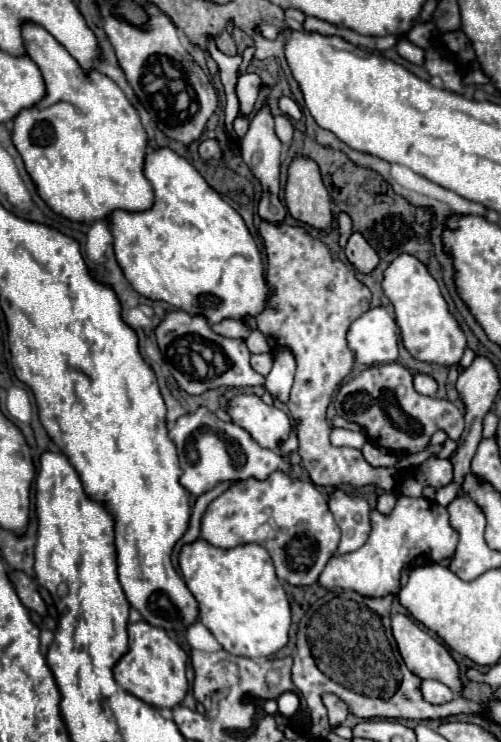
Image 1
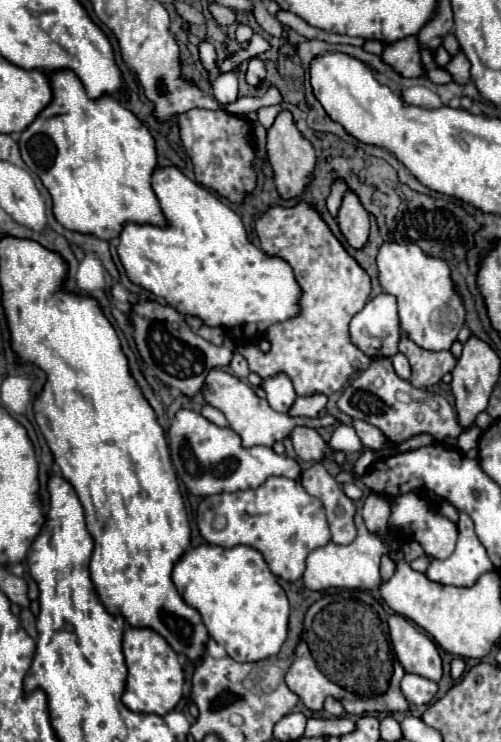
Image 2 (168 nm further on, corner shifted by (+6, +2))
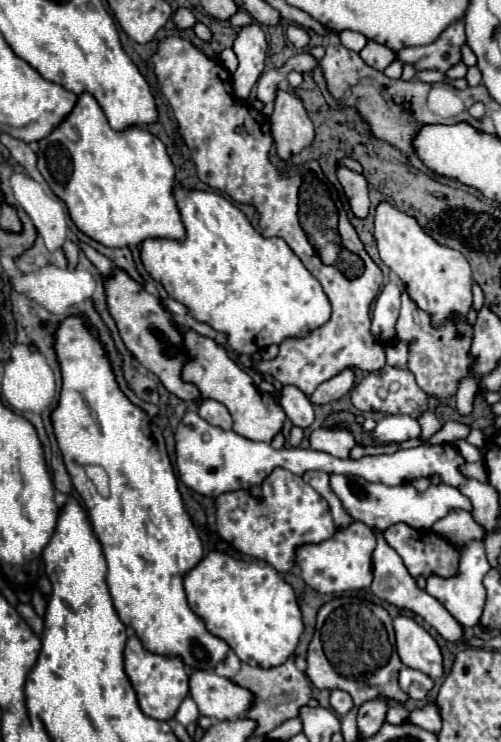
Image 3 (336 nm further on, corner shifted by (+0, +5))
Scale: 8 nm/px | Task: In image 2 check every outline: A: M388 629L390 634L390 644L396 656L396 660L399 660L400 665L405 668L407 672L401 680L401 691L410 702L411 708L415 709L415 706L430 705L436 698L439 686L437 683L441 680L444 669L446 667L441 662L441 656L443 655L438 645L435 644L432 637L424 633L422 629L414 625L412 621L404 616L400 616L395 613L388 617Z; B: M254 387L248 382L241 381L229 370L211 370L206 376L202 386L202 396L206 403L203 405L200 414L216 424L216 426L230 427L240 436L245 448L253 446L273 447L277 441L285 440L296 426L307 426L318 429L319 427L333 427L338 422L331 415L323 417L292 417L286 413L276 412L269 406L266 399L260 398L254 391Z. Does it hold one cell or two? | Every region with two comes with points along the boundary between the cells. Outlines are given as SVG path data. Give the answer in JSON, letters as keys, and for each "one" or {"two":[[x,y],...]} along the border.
{"A":{"two":[[407,673],[422,675],[436,683]]},"B":{"two":[[205,403],[216,407],[224,415],[228,426]]}}

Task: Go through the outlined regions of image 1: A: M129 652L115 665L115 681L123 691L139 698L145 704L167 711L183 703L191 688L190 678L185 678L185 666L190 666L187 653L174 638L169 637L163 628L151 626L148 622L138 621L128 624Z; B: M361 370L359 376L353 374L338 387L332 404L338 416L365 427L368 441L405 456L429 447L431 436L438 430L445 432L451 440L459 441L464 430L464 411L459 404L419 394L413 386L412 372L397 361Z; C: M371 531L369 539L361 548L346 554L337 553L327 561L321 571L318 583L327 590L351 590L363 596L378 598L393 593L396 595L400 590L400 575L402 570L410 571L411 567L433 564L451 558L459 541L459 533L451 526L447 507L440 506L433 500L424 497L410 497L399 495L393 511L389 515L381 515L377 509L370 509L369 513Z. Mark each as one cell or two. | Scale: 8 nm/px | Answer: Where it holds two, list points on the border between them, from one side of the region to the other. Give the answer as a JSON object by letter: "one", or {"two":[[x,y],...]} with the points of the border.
{"A":"one","B":"one","C":"one"}

